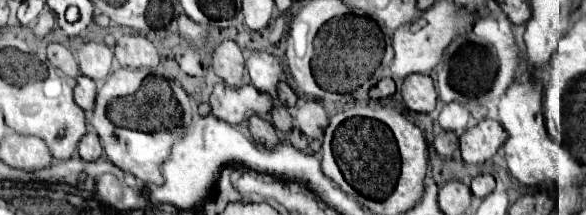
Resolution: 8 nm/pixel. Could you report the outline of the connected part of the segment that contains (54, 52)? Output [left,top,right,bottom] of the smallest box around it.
[47,43,79,77]

